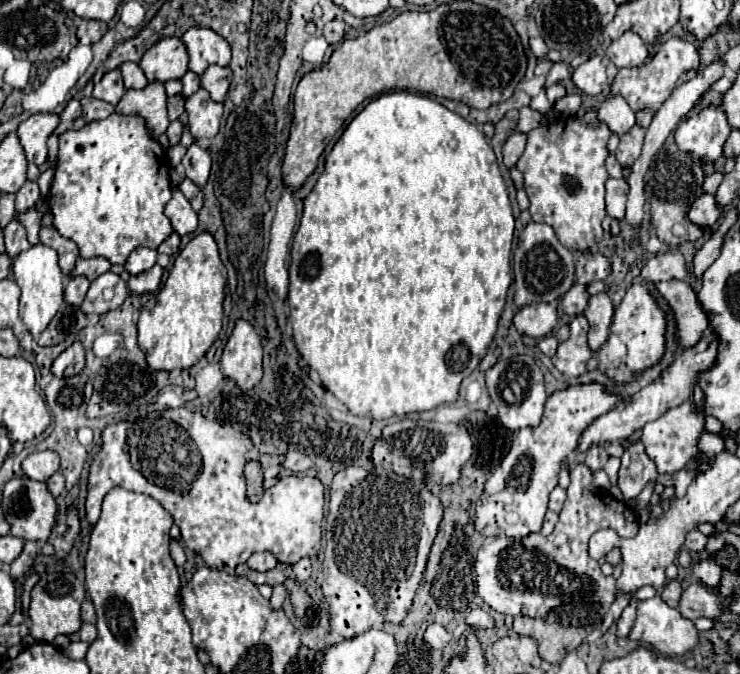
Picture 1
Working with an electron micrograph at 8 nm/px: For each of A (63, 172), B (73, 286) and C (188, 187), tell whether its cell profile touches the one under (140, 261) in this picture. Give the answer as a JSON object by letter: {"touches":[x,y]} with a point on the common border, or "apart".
{"A":{"touches":[138,247]},"B":"apart","C":"apart"}

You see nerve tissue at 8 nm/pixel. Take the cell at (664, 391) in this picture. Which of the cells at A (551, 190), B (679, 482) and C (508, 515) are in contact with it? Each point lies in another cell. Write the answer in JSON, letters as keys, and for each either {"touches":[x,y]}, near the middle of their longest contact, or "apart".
{"A":"apart","B":"apart","C":{"touches":[593,421]}}

